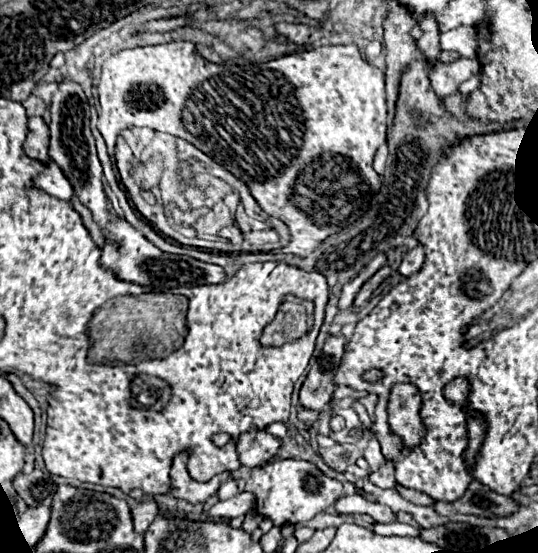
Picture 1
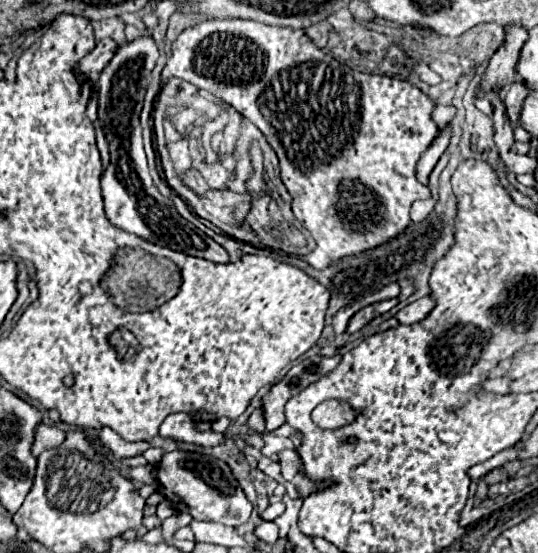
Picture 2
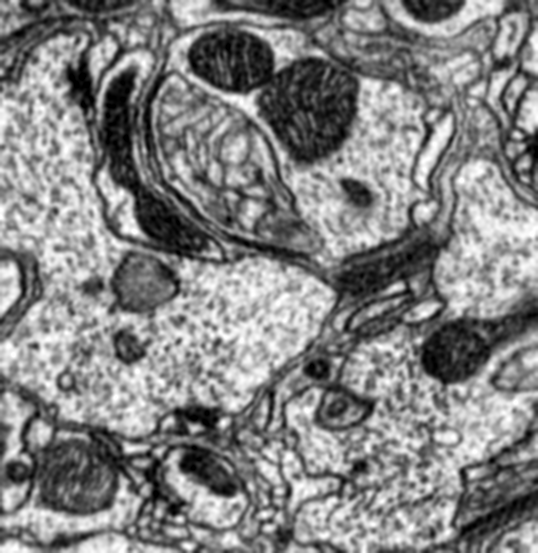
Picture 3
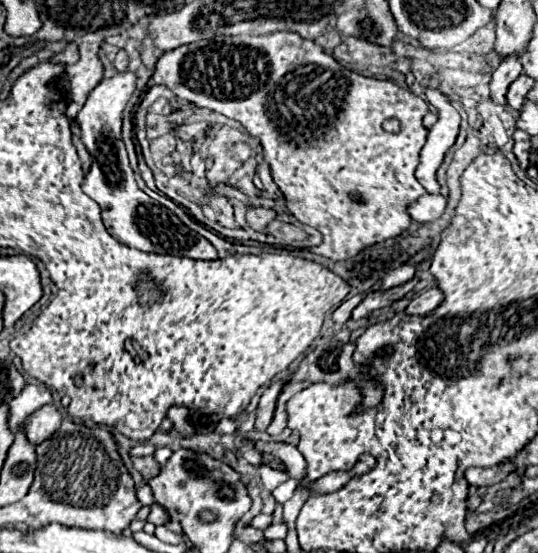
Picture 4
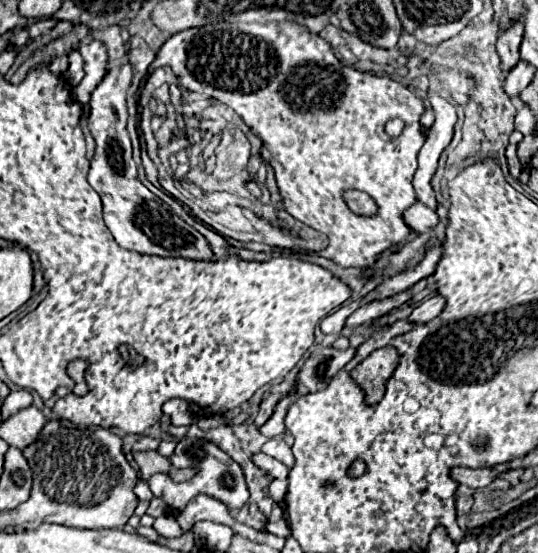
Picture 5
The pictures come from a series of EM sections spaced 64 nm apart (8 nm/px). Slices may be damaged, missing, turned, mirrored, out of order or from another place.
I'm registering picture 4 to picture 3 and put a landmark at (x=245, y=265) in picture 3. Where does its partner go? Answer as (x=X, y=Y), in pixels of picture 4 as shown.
(x=242, y=263)

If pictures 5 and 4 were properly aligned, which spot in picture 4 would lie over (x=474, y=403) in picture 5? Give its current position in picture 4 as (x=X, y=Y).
(x=470, y=402)

